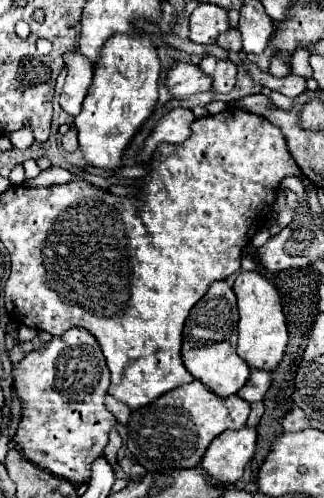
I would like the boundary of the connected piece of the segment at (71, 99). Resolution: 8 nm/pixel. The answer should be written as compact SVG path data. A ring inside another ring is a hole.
M78 49L64 53L64 63L68 69L68 77L66 77L62 95L60 95L60 107L68 115L76 117L80 113L80 107L88 93L88 87L92 85L94 65Z

